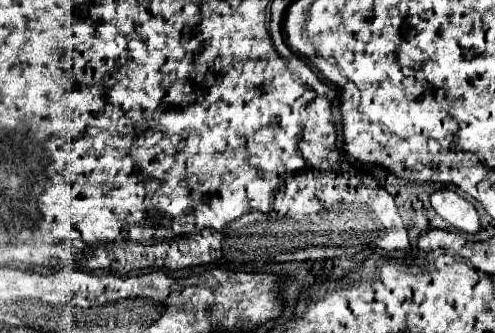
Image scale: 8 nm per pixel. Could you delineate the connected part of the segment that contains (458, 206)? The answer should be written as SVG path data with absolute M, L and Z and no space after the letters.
M439 189L431 195L431 205L433 209L451 225L467 231L467 233L477 233L479 231L479 215L477 209L463 199L461 195L457 195L451 189Z

